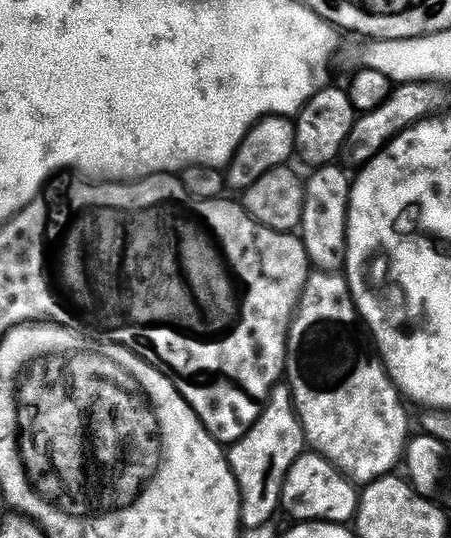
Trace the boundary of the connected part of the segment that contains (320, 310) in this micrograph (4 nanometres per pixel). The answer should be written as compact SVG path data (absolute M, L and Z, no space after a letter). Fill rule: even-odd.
M315 269L306 281L302 298L298 302L298 311L290 321L284 378L290 387L290 395L294 397L294 408L313 453L328 459L355 484L369 484L377 478L395 473L394 465L403 461L408 435L411 433L410 418L402 407L403 395L360 325L358 307L354 305L350 286L341 273Z

